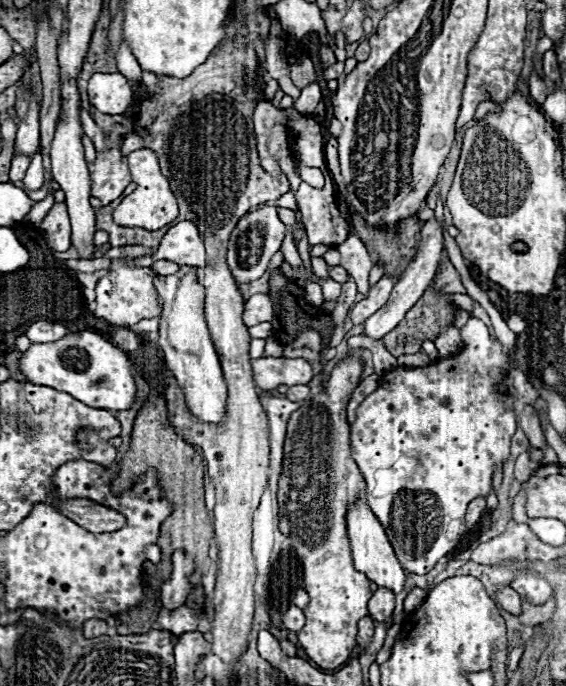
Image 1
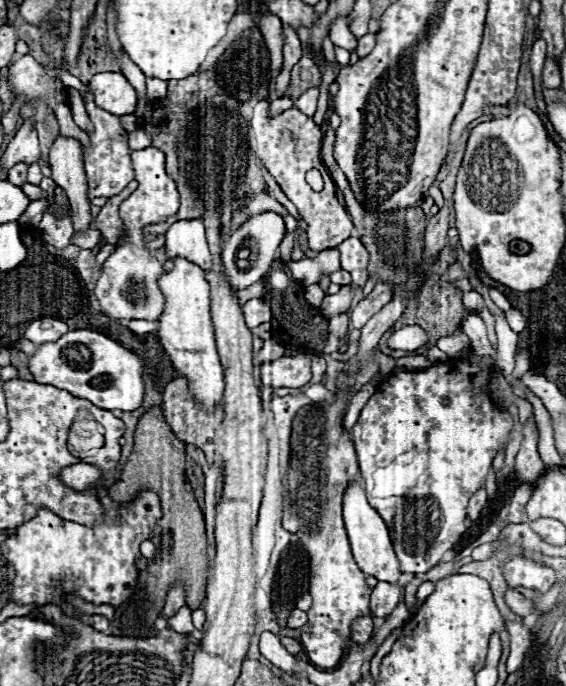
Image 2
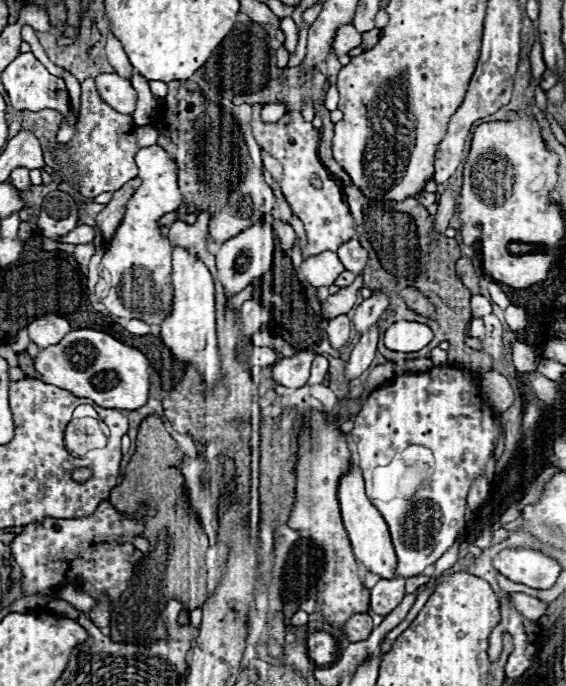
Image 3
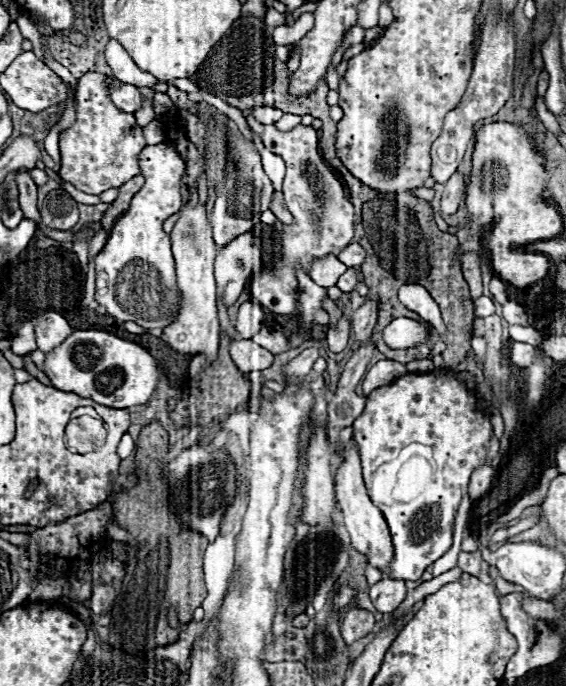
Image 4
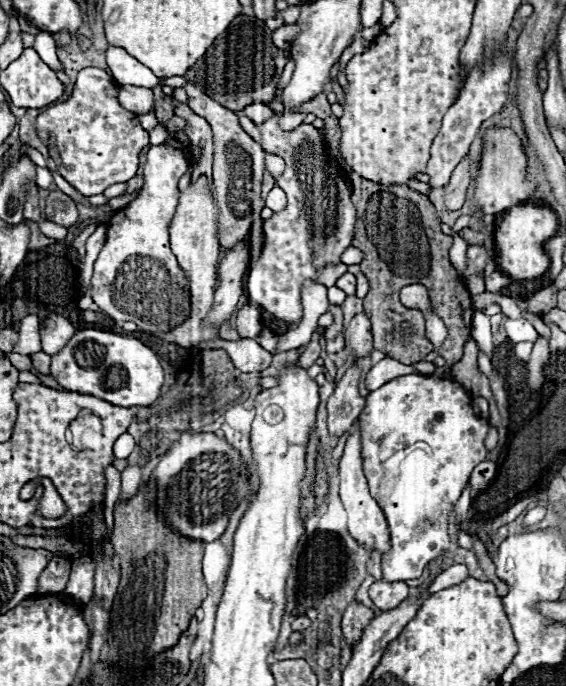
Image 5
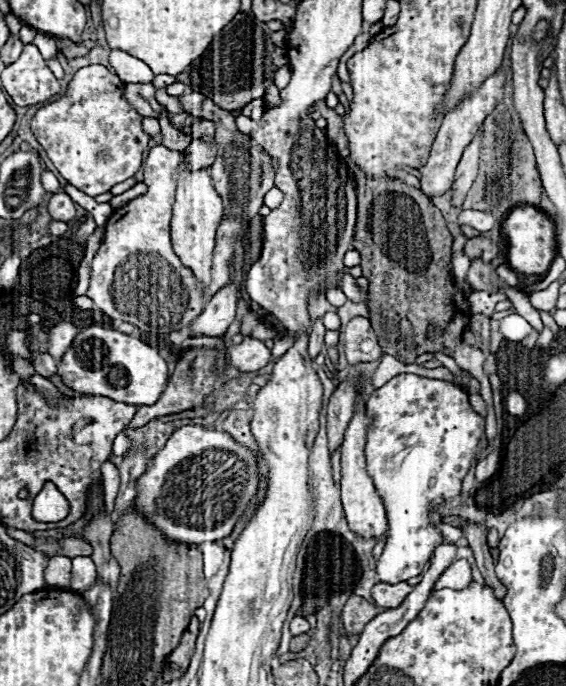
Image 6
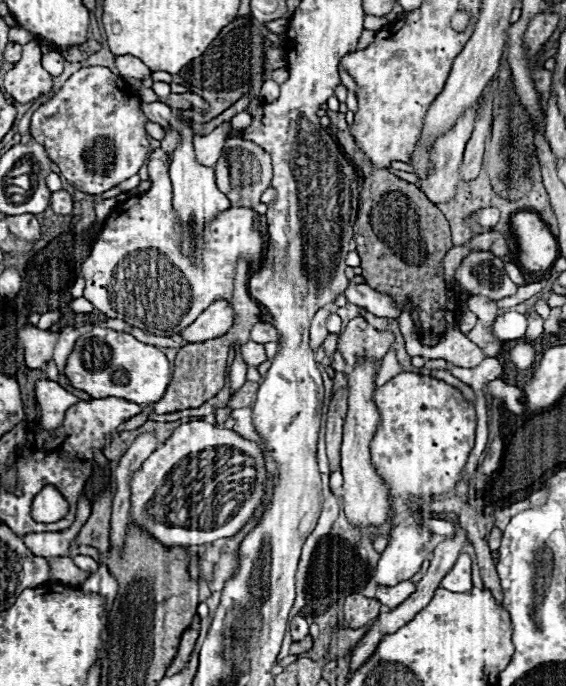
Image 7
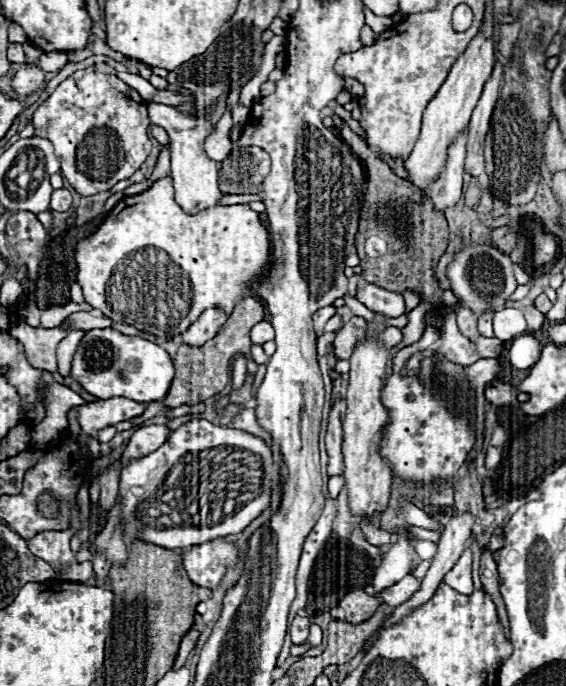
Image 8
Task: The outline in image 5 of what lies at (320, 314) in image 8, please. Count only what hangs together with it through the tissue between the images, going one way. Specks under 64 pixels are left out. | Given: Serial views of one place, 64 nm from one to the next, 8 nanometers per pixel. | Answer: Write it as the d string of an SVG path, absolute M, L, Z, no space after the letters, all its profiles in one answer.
M316 330L316 332L312 334L310 344L308 344L308 348L302 352L302 356L298 358L296 366L308 370L308 368L318 360L318 358L320 358L320 330Z

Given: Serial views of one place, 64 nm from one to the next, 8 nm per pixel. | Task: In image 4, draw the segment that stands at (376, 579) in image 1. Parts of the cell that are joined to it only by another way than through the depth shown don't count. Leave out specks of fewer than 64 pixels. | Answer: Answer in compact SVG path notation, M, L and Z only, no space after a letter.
M356 448L346 450L346 460L342 462L342 466L336 472L336 500L338 500L338 504L340 504L340 508L344 512L344 524L346 524L346 530L350 534L352 546L366 556L368 564L372 564L380 572L388 574L390 562L394 560L394 548L392 548L390 530L388 530L388 524L386 524L384 516L380 514L380 510L372 504L372 500L366 494L364 480L362 480L360 458L358 458Z

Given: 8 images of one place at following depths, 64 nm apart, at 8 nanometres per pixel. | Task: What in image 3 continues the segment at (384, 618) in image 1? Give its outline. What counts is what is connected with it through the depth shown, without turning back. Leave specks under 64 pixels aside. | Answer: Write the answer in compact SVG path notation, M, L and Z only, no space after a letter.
M394 578L394 580L380 580L372 590L372 598L370 598L370 608L372 612L386 616L390 614L404 598L404 580L402 578Z

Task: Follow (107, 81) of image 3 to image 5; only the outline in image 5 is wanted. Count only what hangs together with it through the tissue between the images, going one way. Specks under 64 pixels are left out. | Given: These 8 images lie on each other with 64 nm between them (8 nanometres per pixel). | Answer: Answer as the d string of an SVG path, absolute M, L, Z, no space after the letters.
M118 86L116 94L120 106L124 106L130 112L144 114L154 108L154 96L150 88L140 88L140 86Z

